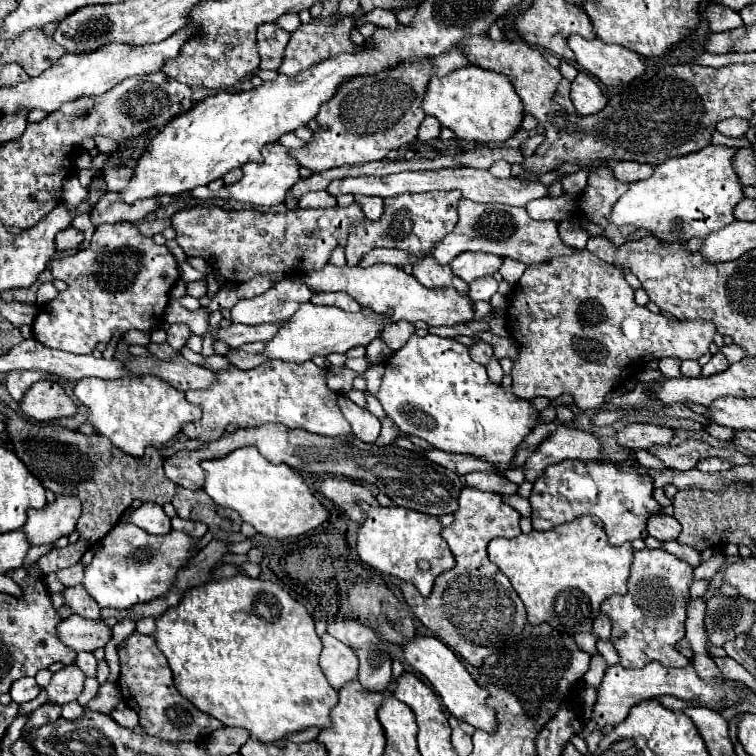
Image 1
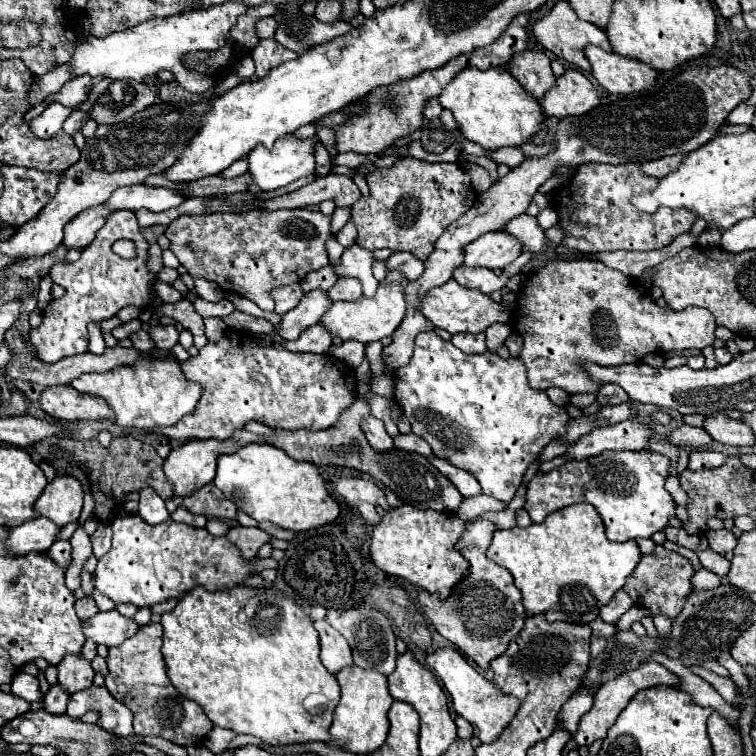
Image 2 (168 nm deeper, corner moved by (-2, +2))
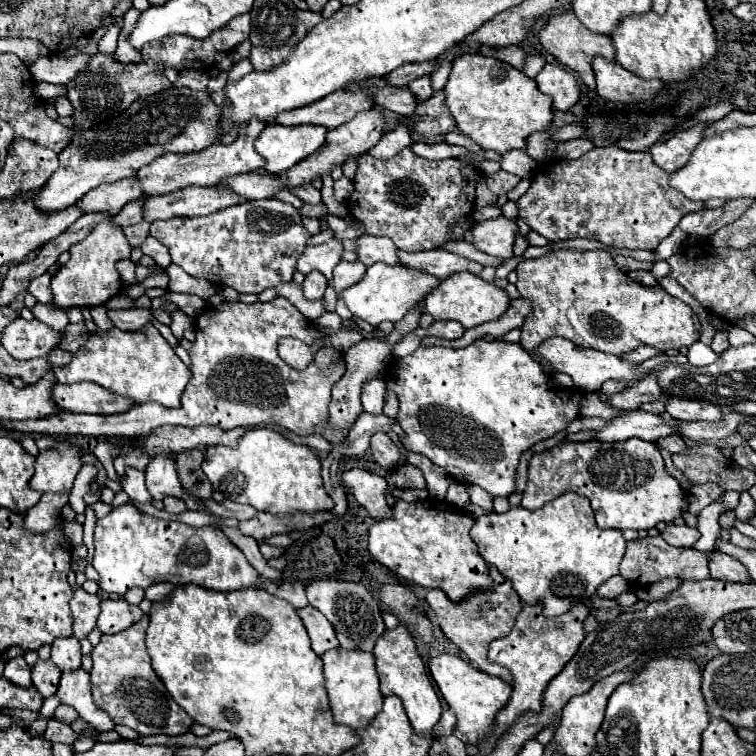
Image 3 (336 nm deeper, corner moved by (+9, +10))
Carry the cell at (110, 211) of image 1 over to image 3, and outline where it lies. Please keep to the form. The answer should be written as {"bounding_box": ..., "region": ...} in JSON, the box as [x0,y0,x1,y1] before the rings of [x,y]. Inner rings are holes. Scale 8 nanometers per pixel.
{"bounding_box":[138,119,264,197],"region":[[[252,119],[244,129],[240,129],[236,141],[228,147],[222,143],[214,143],[208,149],[202,149],[198,153],[166,153],[164,157],[158,157],[156,161],[146,165],[138,173],[138,183],[142,187],[142,193],[146,197],[158,197],[158,195],[174,193],[190,185],[212,187],[212,185],[218,185],[222,179],[236,177],[240,173],[248,173],[262,167],[264,159],[254,151],[254,145],[252,145],[262,129],[264,129],[264,123]]]}

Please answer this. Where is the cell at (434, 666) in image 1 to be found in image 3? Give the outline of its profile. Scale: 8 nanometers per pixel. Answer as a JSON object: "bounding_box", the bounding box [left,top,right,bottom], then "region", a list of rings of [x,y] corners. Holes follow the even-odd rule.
{"bounding_box":[428,653,512,745],"region":[[[442,653],[442,655],[432,657],[428,667],[430,667],[430,673],[432,673],[444,701],[448,703],[448,707],[456,715],[454,735],[464,743],[476,745],[478,739],[486,731],[490,731],[496,713],[508,703],[512,687],[502,679],[496,679],[488,673],[482,673],[482,671],[474,669],[470,663],[466,663],[458,655],[450,655],[450,653]]]}

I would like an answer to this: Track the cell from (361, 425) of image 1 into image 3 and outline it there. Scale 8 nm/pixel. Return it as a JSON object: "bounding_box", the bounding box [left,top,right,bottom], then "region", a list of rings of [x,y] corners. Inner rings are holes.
{"bounding_box":[370,433,406,469],"region":[[[376,433],[372,435],[372,441],[370,441],[370,449],[372,449],[372,455],[376,459],[376,463],[384,469],[394,469],[396,465],[400,465],[400,461],[404,463],[406,459],[402,457],[402,453],[398,451],[398,447],[392,443],[392,439],[386,435],[386,433]]]}

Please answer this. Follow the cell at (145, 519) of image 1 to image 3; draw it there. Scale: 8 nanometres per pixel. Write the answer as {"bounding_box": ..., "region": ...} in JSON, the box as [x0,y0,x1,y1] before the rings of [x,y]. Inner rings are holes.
{"bounding_box":[120,467,152,503],"region":[[[126,467],[126,473],[124,473],[124,477],[122,477],[120,483],[122,483],[124,491],[128,493],[130,501],[134,501],[134,503],[150,503],[150,501],[152,501],[152,495],[150,495],[148,489],[146,489],[144,471]]]}

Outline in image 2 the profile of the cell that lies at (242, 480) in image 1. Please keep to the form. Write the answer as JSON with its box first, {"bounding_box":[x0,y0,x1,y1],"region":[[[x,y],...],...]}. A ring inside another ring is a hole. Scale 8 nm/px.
{"bounding_box":[213,443,339,531],"region":[[[251,443],[233,455],[221,455],[213,483],[223,495],[255,521],[271,521],[283,529],[307,531],[339,517],[339,503],[329,495],[319,469],[309,461],[295,461],[269,443]]]}

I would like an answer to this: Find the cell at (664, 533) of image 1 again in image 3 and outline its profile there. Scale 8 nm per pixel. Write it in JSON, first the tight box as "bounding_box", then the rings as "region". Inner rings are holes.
{"bounding_box":[662,523,700,547],"region":[[[668,523],[666,529],[662,531],[662,537],[666,543],[670,543],[674,547],[692,547],[700,539],[700,533],[698,533],[698,529],[688,527],[688,525],[678,527],[674,523]],[[684,543],[690,543],[690,545],[684,545]]]}

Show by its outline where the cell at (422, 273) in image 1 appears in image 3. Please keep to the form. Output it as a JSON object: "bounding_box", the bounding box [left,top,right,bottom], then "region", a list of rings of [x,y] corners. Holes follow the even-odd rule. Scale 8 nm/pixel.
{"bounding_box":[358,235,400,267],"region":[[[362,235],[358,237],[358,261],[362,261],[366,267],[382,261],[390,267],[400,265],[398,261],[398,249],[396,245],[392,245],[392,241],[388,241],[388,237],[370,237],[370,235]]]}

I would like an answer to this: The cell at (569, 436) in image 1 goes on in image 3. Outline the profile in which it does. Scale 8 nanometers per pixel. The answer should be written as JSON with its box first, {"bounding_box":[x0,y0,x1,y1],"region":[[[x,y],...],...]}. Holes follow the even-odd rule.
{"bounding_box":[594,411,678,441],"region":[[[630,411],[626,415],[614,417],[606,421],[606,427],[594,431],[596,441],[626,441],[630,437],[638,437],[644,441],[656,441],[660,437],[668,437],[678,433],[676,421],[666,423],[660,415],[646,413],[646,411]]]}

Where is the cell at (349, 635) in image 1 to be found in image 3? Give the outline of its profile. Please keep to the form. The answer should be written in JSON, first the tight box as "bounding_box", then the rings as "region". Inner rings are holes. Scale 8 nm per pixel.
{"bounding_box":[306,579,386,651],"region":[[[316,579],[306,587],[306,595],[308,595],[310,605],[314,609],[318,609],[334,625],[336,637],[338,637],[342,649],[372,651],[376,639],[386,629],[372,593],[358,583],[346,583],[346,581],[338,581],[338,579]]]}

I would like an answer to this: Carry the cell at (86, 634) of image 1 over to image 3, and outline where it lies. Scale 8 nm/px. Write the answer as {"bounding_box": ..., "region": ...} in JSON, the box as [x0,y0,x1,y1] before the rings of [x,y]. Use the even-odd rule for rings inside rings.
{"bounding_box":[96,599,144,635],"region":[[[106,599],[100,603],[100,615],[96,627],[106,635],[114,635],[140,621],[142,615],[144,613],[140,611],[138,605],[130,605],[124,599]]]}

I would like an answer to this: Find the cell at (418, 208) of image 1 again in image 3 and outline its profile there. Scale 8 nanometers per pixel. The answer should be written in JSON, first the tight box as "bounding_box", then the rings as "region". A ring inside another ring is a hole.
{"bounding_box":[350,147,478,253],"region":[[[408,147],[402,149],[392,159],[376,159],[368,153],[358,157],[358,169],[354,177],[354,193],[350,195],[350,211],[358,223],[362,223],[366,235],[386,235],[394,241],[400,251],[418,253],[436,249],[446,241],[448,225],[456,215],[468,215],[474,209],[474,189],[476,189],[478,171],[460,163],[458,159],[444,161],[428,161],[424,157],[414,155]]]}

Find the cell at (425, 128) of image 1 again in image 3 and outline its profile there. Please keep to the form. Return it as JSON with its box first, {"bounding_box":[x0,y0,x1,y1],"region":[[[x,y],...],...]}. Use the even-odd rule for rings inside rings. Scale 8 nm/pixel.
{"bounding_box":[408,75,432,101],"region":[[[424,75],[424,77],[418,77],[416,81],[412,81],[408,85],[408,89],[412,89],[412,95],[418,99],[418,101],[426,101],[432,97],[432,87],[430,87],[430,77]]]}

